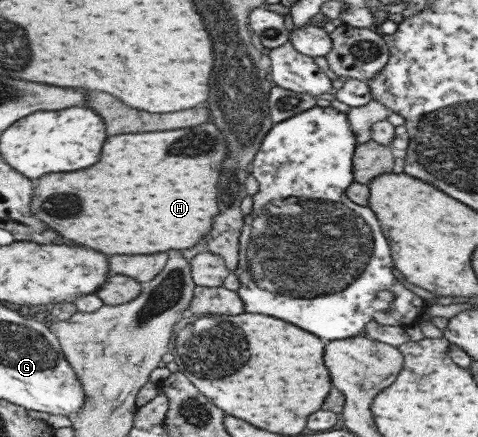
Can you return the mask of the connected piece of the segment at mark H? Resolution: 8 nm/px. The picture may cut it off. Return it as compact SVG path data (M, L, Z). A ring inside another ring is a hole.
M210 120L195 128L109 136L101 146L97 164L81 172L59 172L34 179L28 207L37 220L48 224L59 236L103 254L183 251L210 231L211 218L218 211L215 188L223 154L224 138Z

